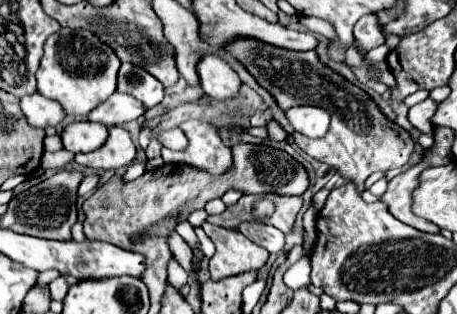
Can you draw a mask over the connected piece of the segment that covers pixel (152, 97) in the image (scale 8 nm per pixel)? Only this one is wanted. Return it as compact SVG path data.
M122 63L120 73L118 73L118 91L134 95L148 109L158 105L164 97L162 83L132 63Z

